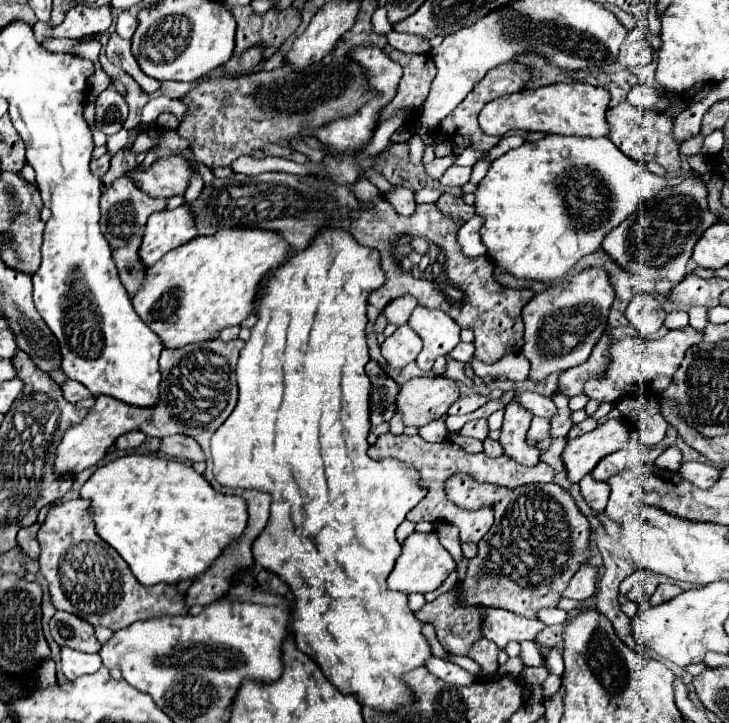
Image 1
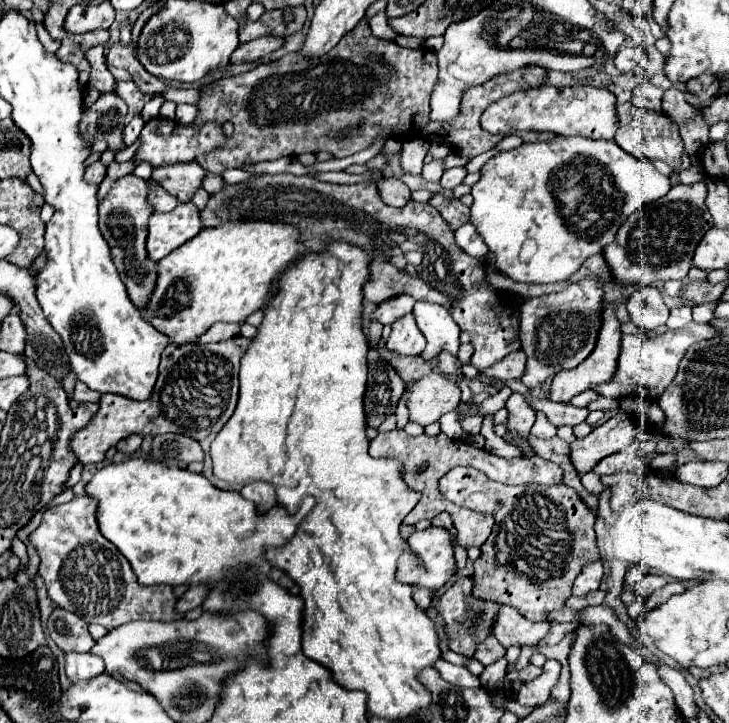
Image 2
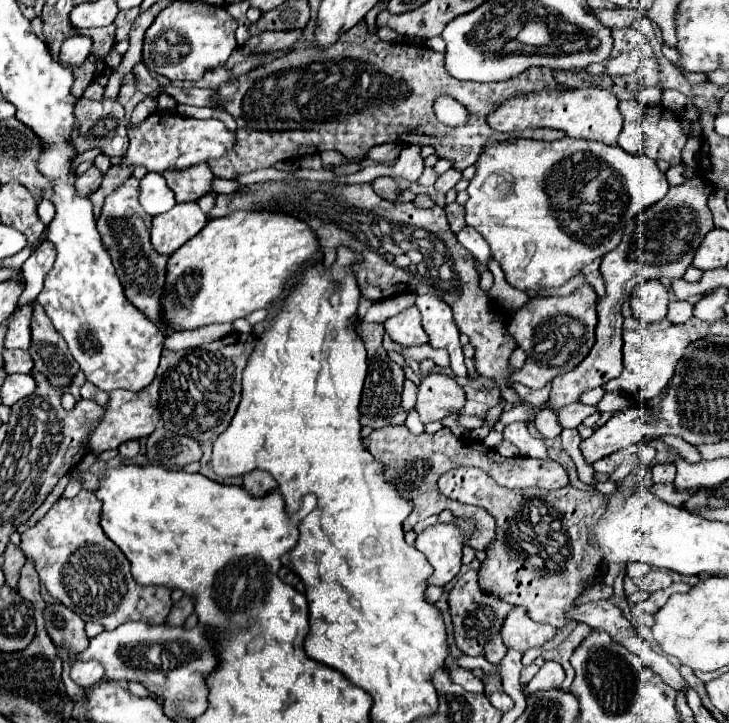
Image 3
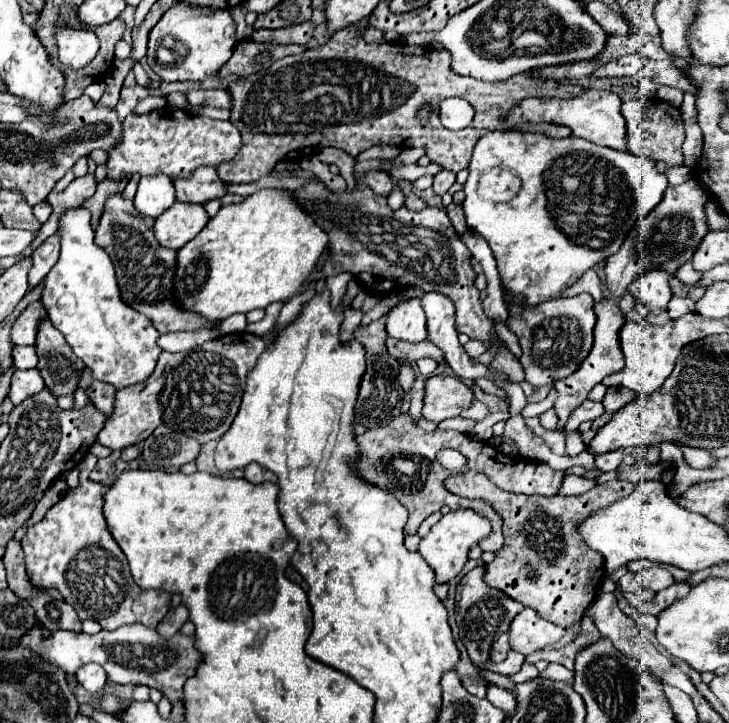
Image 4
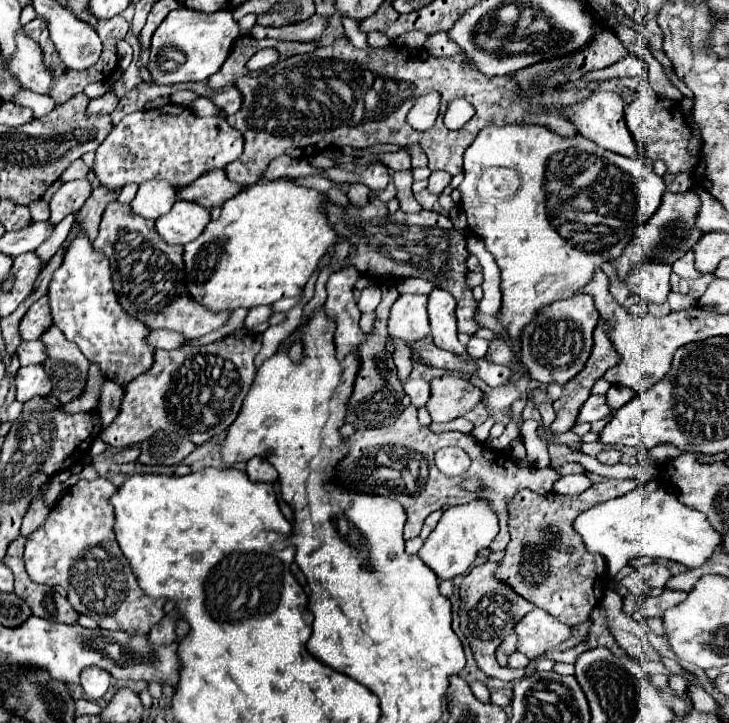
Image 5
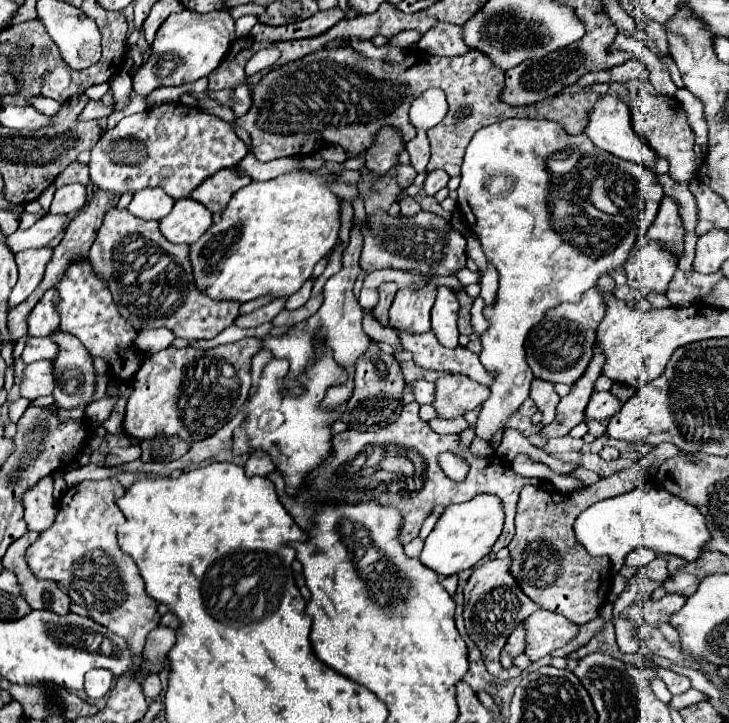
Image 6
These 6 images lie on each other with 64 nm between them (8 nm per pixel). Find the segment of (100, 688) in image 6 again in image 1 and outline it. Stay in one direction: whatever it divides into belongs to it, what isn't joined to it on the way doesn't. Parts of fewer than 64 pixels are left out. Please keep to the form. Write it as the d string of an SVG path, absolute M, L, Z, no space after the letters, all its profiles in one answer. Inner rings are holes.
M62 648L62 672L68 680L94 674L102 666L102 658L98 654L84 654L72 648Z

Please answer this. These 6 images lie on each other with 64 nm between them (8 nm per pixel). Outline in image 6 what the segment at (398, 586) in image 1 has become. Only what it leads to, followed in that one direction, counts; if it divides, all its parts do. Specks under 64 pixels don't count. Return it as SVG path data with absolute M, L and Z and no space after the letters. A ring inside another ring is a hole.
M478 494L476 498L464 504L452 504L444 510L434 530L428 534L420 552L420 562L440 576L460 574L462 570L472 568L480 558L484 558L492 550L496 538L502 532L502 522L504 512L500 500L492 494Z

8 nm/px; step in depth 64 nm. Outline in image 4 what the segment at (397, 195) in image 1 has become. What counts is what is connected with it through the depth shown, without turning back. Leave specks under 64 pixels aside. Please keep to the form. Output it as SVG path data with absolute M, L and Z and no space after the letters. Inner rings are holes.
M370 170L364 173L360 178L356 180L357 182L364 182L380 196L388 196L394 188L394 182L392 178L386 174L386 172L380 172L380 170Z

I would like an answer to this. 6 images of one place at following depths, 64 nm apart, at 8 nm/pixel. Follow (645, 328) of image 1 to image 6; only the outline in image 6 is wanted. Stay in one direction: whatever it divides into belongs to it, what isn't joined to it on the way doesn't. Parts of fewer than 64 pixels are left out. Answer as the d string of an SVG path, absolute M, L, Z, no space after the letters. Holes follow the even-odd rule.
M652 242L624 264L628 284L644 294L666 294L668 282L676 272L676 262L678 258L674 254L668 254L658 242Z

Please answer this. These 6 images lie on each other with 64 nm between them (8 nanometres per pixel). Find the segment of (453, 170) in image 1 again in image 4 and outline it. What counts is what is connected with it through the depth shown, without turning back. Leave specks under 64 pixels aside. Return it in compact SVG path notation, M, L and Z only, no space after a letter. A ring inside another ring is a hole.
M444 170L444 172L440 172L440 174L434 176L432 188L434 188L434 192L436 192L438 196L442 196L442 194L448 192L448 188L450 188L454 182L456 182L456 174L450 172L450 170Z

